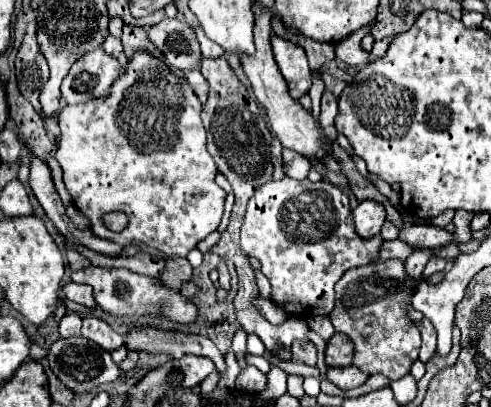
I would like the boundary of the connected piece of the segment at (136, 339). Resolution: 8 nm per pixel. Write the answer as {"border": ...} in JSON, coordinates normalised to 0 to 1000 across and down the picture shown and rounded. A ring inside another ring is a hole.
{"border":[[[318,806],[269,811],[257,826],[257,850],[265,860],[297,860],[297,865],[338,865],[350,880],[371,880],[379,870],[420,875],[436,889],[444,914],[460,909],[456,870],[440,855],[440,845],[411,821],[375,821],[375,816],[330,816]]]}

